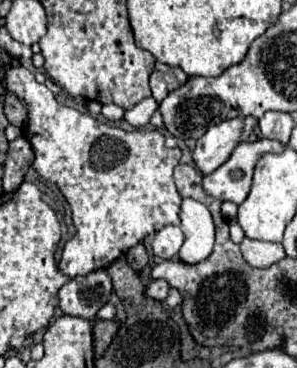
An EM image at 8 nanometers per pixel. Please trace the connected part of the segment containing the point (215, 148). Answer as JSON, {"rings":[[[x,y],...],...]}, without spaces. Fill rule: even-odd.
{"rings":[[[236,117],[230,121],[222,121],[210,127],[194,147],[194,163],[202,171],[202,175],[210,175],[216,171],[240,143],[244,119]]]}

